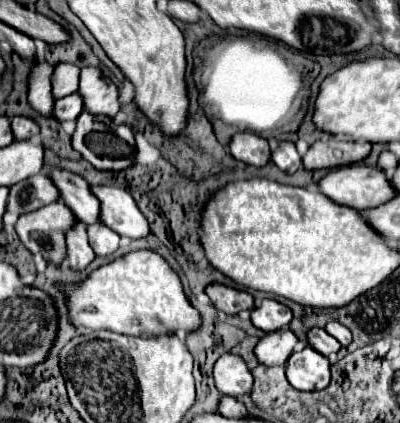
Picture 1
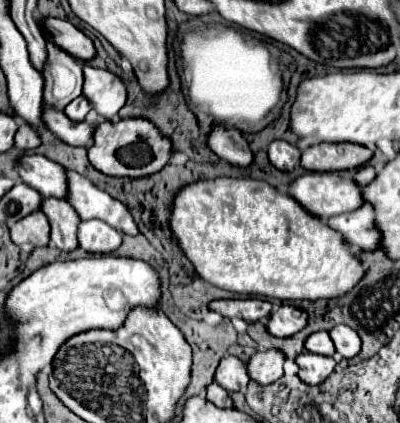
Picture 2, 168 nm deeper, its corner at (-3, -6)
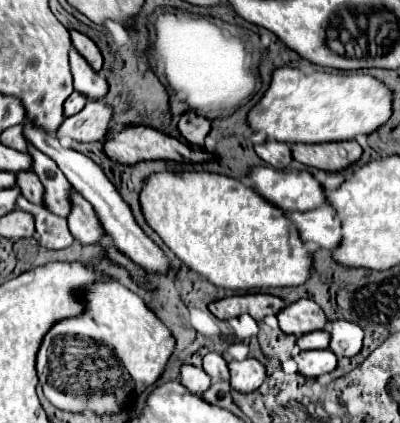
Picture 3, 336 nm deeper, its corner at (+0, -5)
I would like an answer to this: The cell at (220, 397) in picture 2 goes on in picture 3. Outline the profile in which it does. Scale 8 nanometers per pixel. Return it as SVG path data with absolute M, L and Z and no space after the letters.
M192 365L182 367L180 383L194 395L202 395L204 391L210 389L210 377L206 375L206 371L198 369L198 367L192 367Z

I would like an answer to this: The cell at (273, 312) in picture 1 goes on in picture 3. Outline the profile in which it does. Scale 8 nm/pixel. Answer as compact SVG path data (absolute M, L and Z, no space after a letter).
M298 299L278 313L278 325L288 335L304 335L324 329L326 315L322 309L318 309L318 305L314 305L314 301Z

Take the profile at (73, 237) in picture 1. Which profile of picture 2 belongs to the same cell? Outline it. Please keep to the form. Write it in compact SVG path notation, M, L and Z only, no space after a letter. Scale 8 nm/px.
M43 198L41 212L47 216L51 226L51 242L59 250L75 250L77 248L77 212L59 198Z

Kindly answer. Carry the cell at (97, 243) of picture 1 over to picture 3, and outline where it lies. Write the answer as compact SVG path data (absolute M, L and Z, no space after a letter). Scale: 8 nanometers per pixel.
M78 193L72 195L72 213L68 215L68 227L80 245L96 245L106 237L106 231L102 229L94 207Z

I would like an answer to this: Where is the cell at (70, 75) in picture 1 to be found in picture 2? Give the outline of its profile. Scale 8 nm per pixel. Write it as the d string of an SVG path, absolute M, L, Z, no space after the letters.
M45 36L47 44L47 64L43 66L43 104L63 110L71 100L81 94L83 72L77 66L77 58L59 48L49 36Z

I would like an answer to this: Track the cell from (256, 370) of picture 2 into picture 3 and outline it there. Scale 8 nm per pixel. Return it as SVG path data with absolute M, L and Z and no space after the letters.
M248 357L244 361L232 361L228 367L232 375L230 385L238 391L254 391L266 379L266 367L254 357Z

